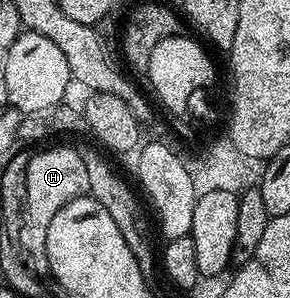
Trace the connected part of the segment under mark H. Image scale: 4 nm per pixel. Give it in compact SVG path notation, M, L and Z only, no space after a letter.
M57 143L54 149L45 149L49 147L41 147L41 149L32 154L30 162L27 163L26 171L26 197L25 197L25 216L22 219L21 229L21 245L25 252L25 262L29 265L29 269L36 277L42 279L50 276L49 260L47 259L47 231L51 228L51 219L55 219L56 213L67 203L71 203L71 199L79 199L86 196L89 191L89 180L87 179L87 163L83 163L80 152L75 148L68 149L67 146L61 145L65 143Z

